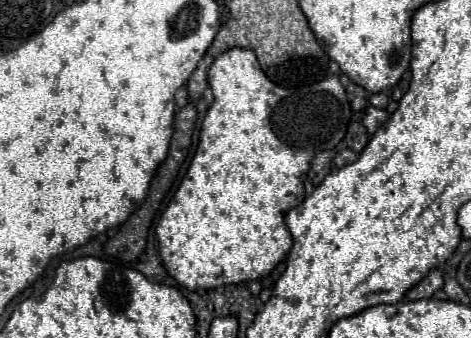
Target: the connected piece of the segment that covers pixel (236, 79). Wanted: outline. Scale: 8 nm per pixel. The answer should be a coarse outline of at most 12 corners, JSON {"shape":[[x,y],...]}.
{"shape":[[231,48],[157,224],[187,290],[261,280],[353,116]]}

